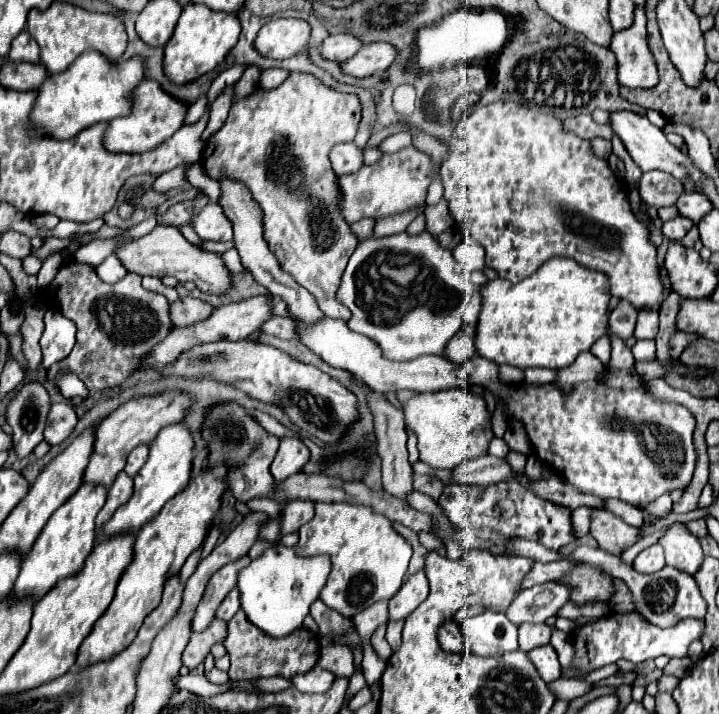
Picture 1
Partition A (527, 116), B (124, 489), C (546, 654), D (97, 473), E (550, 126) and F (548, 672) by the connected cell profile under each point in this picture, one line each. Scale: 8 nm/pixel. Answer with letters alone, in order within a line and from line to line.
A E
B
C F
D

